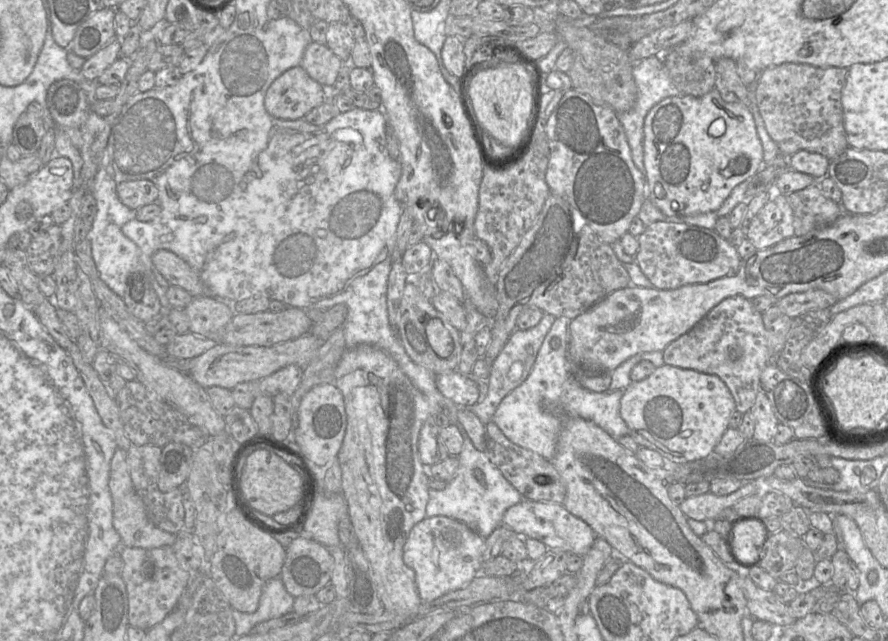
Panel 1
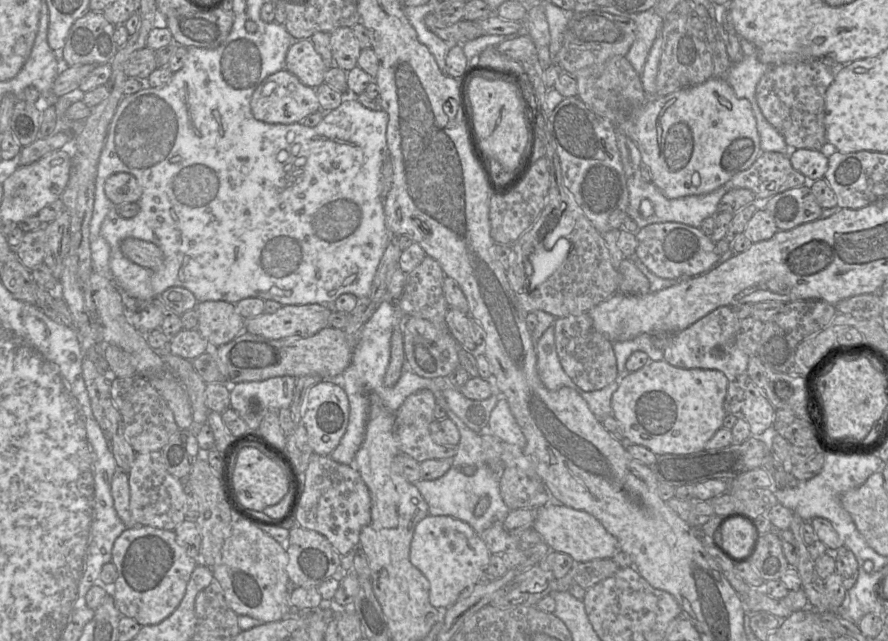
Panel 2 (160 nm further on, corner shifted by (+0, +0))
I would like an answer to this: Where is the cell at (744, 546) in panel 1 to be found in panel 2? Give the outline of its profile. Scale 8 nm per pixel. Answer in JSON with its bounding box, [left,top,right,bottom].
[719,518,753,556]

